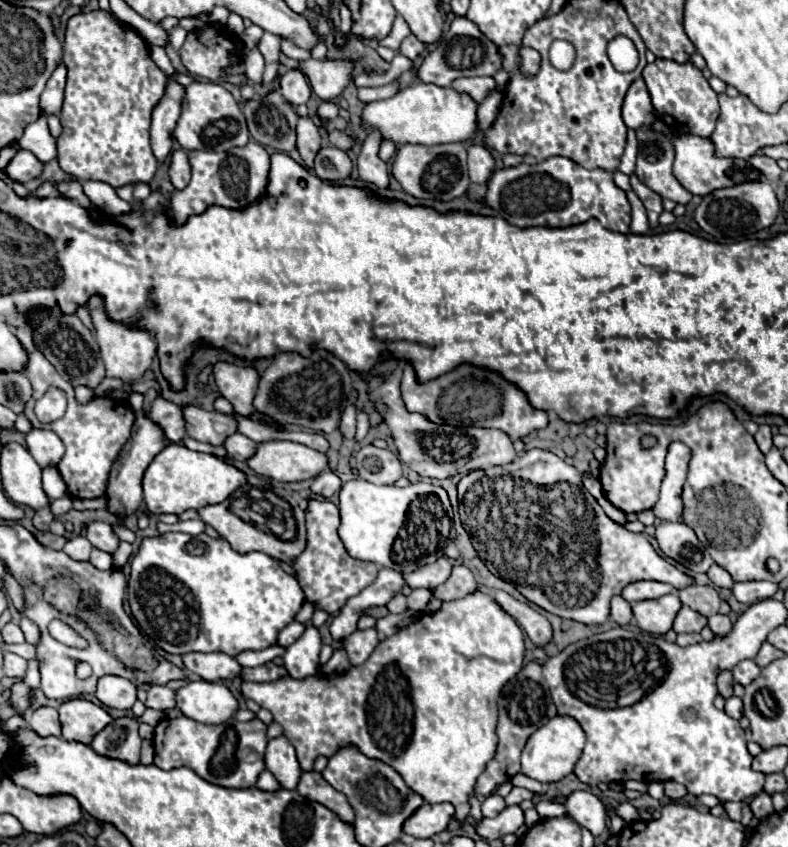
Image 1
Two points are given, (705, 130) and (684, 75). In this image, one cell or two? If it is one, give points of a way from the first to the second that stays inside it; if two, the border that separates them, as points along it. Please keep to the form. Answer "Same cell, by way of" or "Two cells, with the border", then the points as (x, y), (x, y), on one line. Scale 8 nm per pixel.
Same cell, by way of (700, 122)

